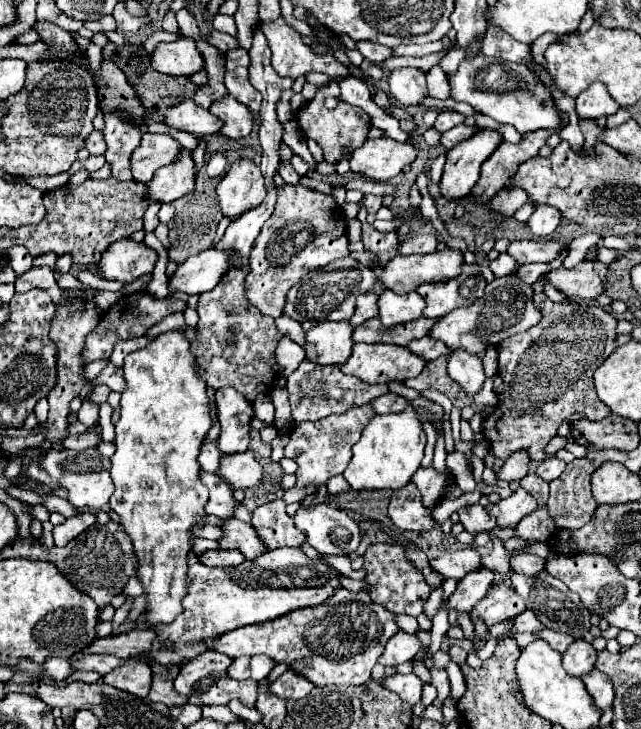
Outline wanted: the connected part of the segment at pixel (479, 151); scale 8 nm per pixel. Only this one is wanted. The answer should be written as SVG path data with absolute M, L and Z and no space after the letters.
M479 128L473 136L457 144L447 152L445 170L441 176L441 194L449 200L465 198L473 184L479 180L481 164L491 156L491 152L503 142L499 130Z

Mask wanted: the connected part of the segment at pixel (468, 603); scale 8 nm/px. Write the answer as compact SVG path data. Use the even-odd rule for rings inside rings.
M483 568L481 572L469 572L469 576L465 576L455 592L443 602L443 606L447 610L457 610L459 614L463 612L471 612L471 608L477 604L477 600L481 600L487 592L487 588L493 582L493 572Z

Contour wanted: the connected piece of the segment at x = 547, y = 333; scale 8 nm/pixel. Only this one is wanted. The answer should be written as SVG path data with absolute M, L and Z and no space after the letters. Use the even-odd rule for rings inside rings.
M541 279L532 285L533 302L543 314L541 322L505 338L497 346L505 398L483 424L483 436L491 442L491 450L497 458L495 470L499 470L505 458L519 448L525 448L531 460L545 460L545 446L567 418L603 420L609 416L609 408L605 408L595 394L593 372L615 350L617 320L595 304L555 304L547 298L543 287Z

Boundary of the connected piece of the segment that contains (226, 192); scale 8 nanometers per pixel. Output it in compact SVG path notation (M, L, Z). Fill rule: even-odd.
M247 158L235 160L219 180L217 194L225 216L241 216L261 204L265 198L265 182L259 166Z

